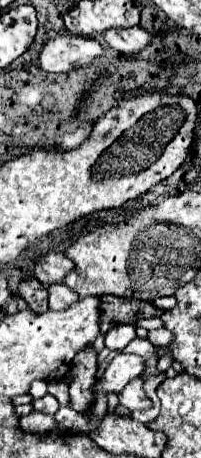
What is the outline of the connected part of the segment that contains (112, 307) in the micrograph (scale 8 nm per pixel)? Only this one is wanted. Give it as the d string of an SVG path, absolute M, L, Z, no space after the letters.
M103 295L99 299L101 299L101 305L99 305L101 333L107 333L113 325L119 325L119 323L135 323L137 319L161 317L163 313L151 303L137 301L137 299L125 299L125 297L115 297L115 295Z

